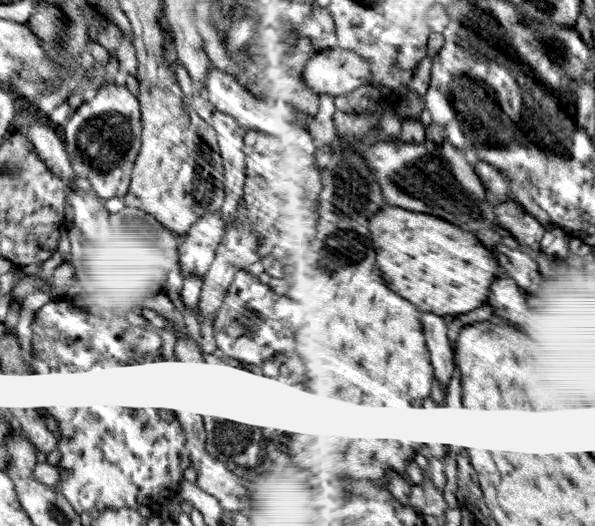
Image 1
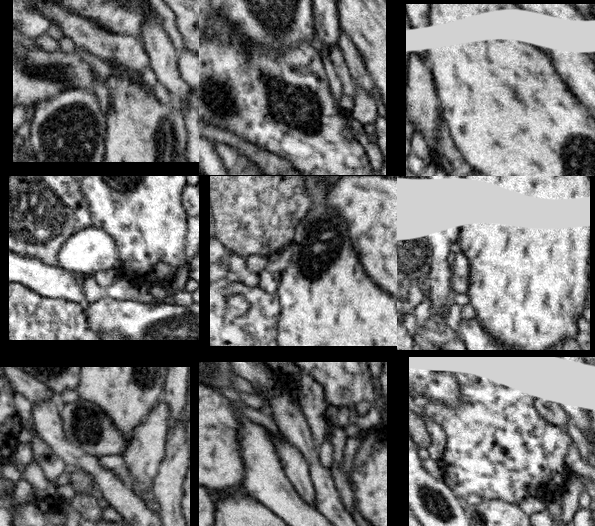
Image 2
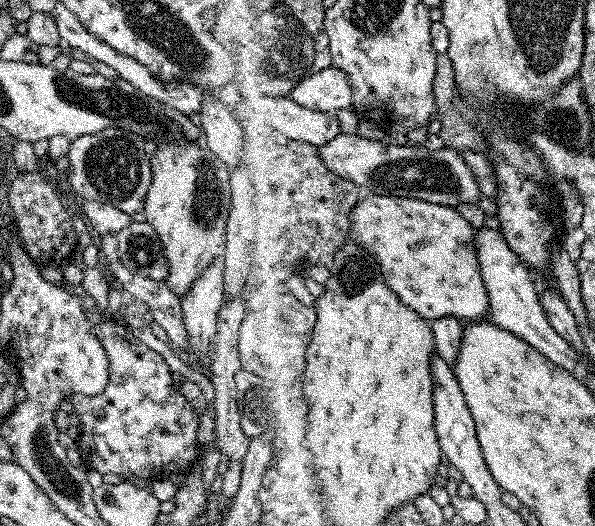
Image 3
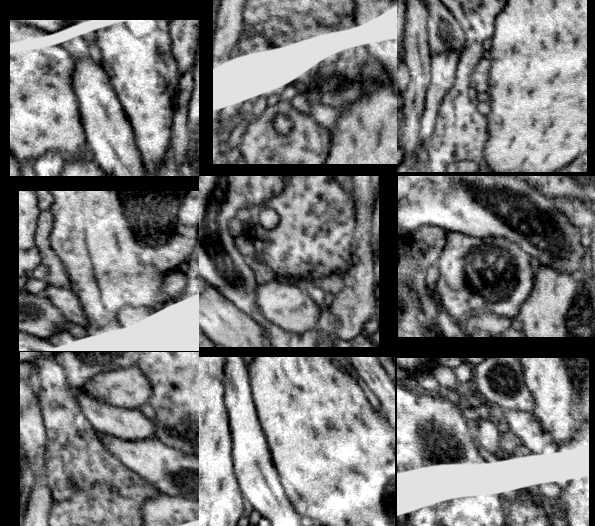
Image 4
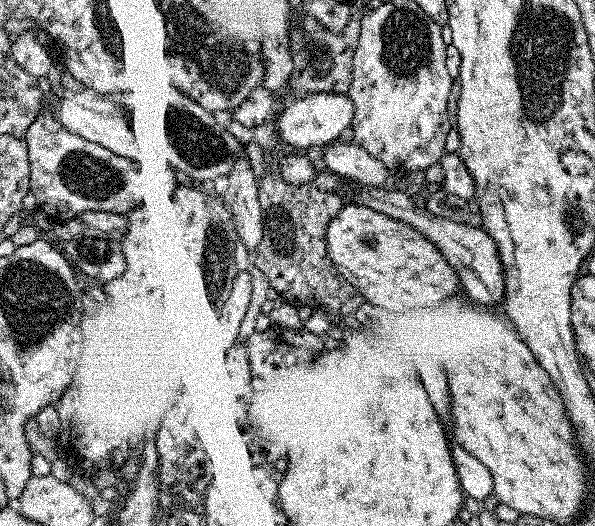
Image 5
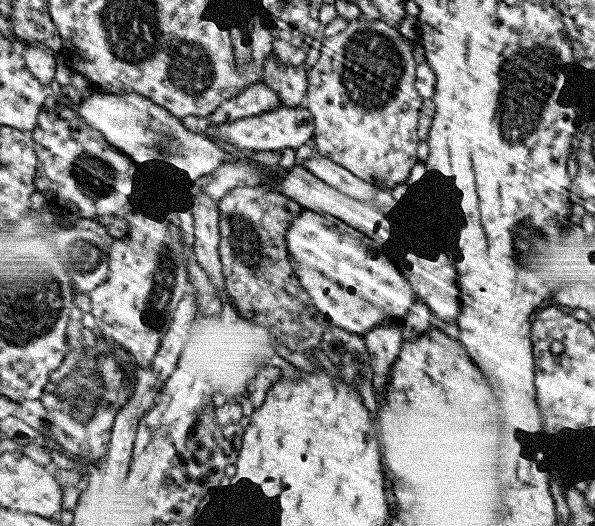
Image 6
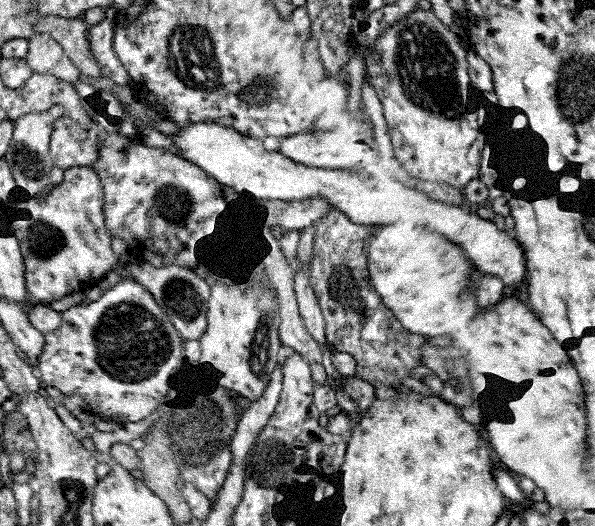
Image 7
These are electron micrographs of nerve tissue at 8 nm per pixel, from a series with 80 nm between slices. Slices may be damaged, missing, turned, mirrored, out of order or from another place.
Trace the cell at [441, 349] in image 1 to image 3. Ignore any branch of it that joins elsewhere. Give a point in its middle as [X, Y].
[447, 332]

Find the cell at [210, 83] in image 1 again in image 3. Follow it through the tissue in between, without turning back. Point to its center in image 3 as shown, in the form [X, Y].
[301, 123]

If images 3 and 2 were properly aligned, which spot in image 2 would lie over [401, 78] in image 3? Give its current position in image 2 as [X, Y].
[156, 243]

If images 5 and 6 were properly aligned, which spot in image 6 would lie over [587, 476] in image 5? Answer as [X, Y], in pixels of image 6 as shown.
[516, 500]

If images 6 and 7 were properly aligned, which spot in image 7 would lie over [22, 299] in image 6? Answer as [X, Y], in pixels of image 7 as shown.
[123, 346]

